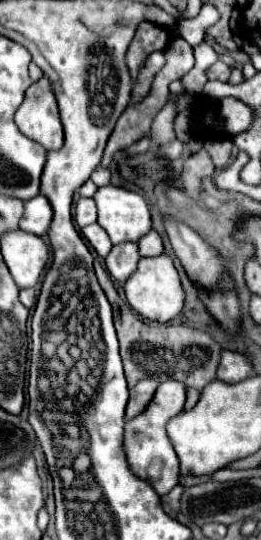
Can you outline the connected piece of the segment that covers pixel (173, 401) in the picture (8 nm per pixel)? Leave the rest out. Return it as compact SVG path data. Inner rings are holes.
M164 381L158 385L144 413L136 415L124 425L124 453L126 453L128 465L132 473L148 481L160 497L168 495L178 485L178 477L180 477L178 457L176 457L176 451L172 449L172 443L168 441L166 423L184 409L184 401L186 401L186 387L180 381Z

